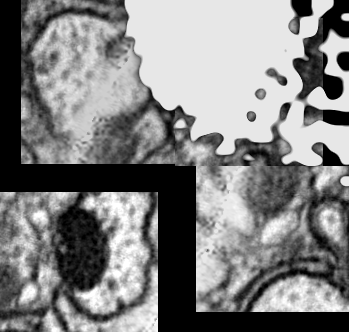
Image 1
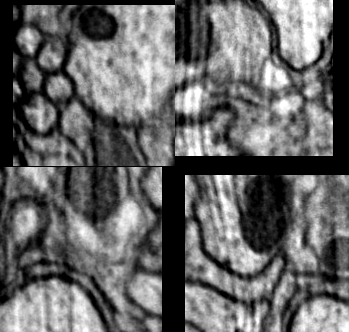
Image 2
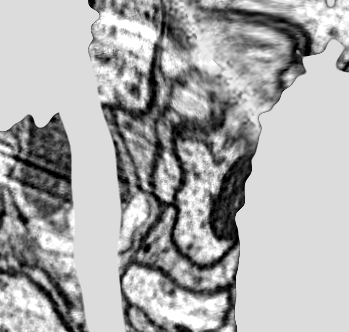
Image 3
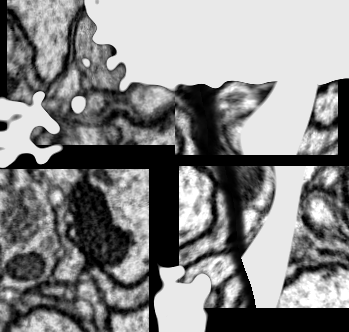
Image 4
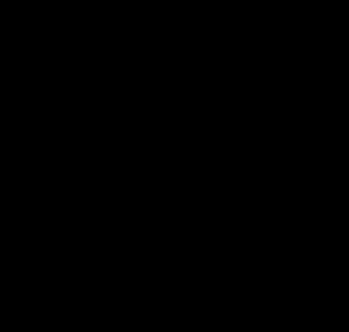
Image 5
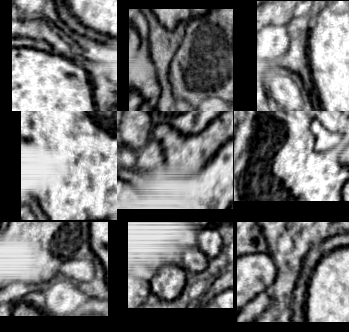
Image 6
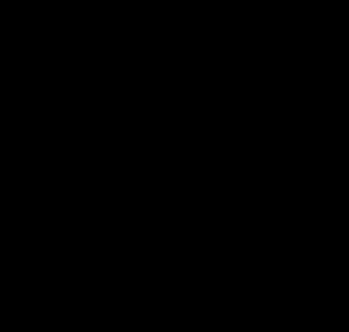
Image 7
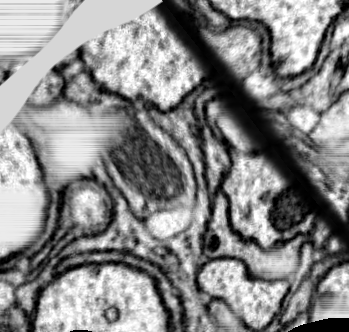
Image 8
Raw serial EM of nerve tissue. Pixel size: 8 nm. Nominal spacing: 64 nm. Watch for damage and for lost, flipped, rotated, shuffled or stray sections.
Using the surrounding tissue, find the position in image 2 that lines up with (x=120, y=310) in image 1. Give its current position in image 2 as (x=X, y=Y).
(x=226, y=267)

